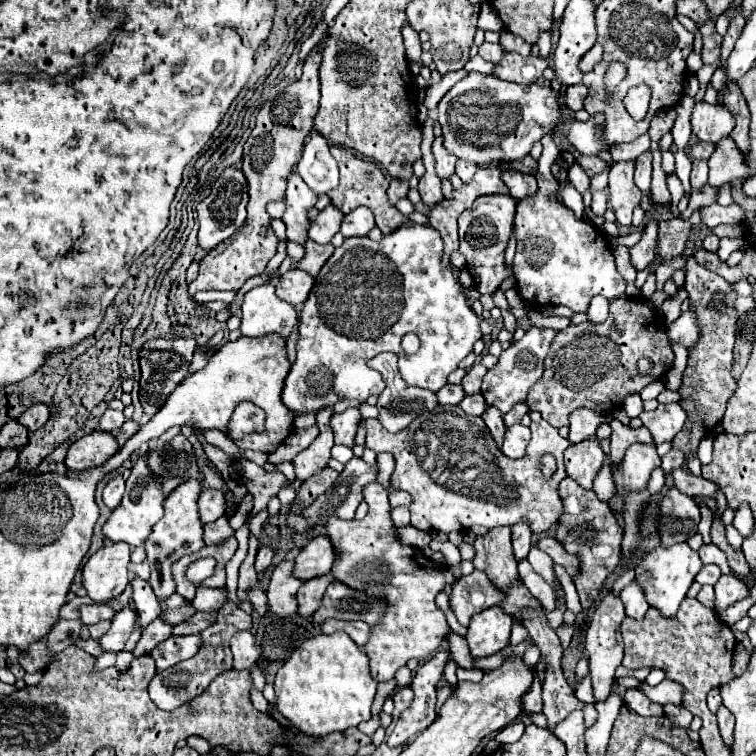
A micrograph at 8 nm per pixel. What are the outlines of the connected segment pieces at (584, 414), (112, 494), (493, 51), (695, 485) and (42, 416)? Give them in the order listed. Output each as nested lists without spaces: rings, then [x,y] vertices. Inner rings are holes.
[[[578,408],[570,414],[570,442],[576,444],[584,438],[592,438],[602,422],[610,422],[612,414],[596,412],[590,408]]]
[[[116,476],[116,478],[112,478],[112,480],[104,486],[104,504],[106,504],[110,510],[114,510],[114,508],[120,504],[122,496],[124,496],[124,478],[122,478],[122,476]]]
[[[484,42],[480,48],[478,48],[478,54],[486,60],[486,62],[492,62],[492,64],[498,64],[504,50],[500,44],[490,44],[490,42]]]
[[[676,468],[672,470],[672,478],[674,478],[674,486],[688,494],[688,496],[710,496],[710,498],[716,498],[716,484],[702,478],[702,476],[694,476],[690,474],[688,470],[684,468]]]
[[[36,404],[36,406],[30,406],[18,420],[22,422],[22,426],[26,426],[30,432],[34,432],[34,430],[42,428],[48,418],[50,418],[50,408],[46,404]]]

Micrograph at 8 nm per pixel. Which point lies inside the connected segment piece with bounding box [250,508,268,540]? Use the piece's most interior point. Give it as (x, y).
(257, 521)

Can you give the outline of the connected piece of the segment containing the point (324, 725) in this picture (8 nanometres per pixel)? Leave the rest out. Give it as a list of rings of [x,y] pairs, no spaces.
[[[318,634],[300,644],[276,674],[276,710],[310,736],[348,730],[372,718],[370,706],[376,682],[368,670],[368,656],[346,634]]]

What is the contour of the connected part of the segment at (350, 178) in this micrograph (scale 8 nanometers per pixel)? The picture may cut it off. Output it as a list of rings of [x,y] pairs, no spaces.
[[[336,144],[330,146],[330,152],[332,152],[332,156],[336,158],[336,162],[340,166],[340,184],[338,184],[338,188],[334,188],[334,190],[328,192],[332,204],[338,210],[342,210],[344,214],[348,214],[350,210],[354,210],[358,206],[370,208],[372,214],[374,214],[376,226],[382,230],[382,234],[390,234],[390,232],[394,232],[394,228],[398,228],[402,222],[406,222],[406,216],[402,216],[396,208],[390,206],[388,196],[386,196],[388,180],[386,180],[386,176],[382,174],[382,170],[372,160],[364,160],[364,158],[356,156],[354,152],[350,152],[350,150],[342,148],[342,146],[336,146]]]

